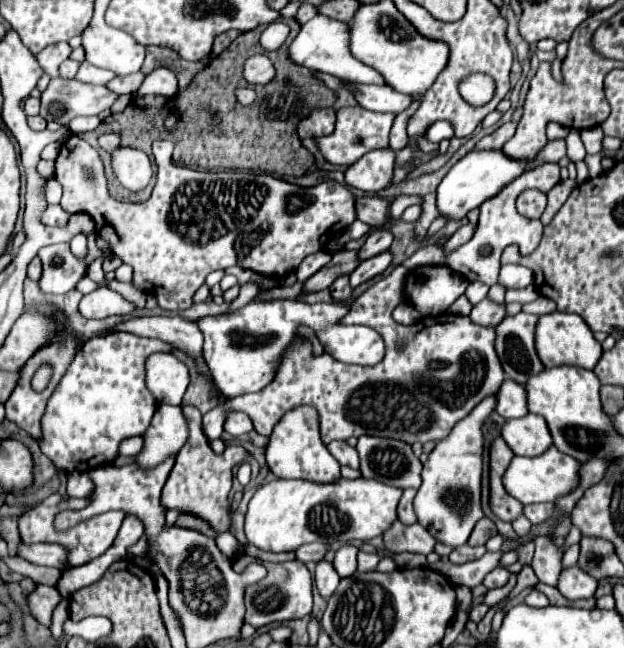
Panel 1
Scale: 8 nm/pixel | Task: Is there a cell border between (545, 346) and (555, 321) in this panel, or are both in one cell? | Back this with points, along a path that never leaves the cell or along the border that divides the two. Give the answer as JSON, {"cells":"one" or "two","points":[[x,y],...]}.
{"cells":"one","points":[[543,333]]}

